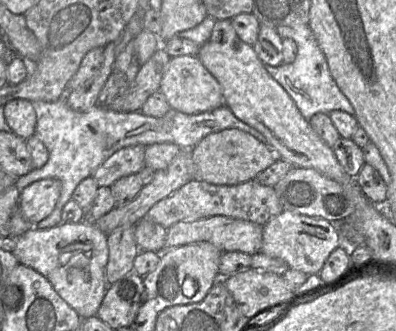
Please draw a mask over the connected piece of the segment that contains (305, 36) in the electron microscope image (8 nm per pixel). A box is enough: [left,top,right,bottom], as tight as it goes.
[265,25,354,120]

